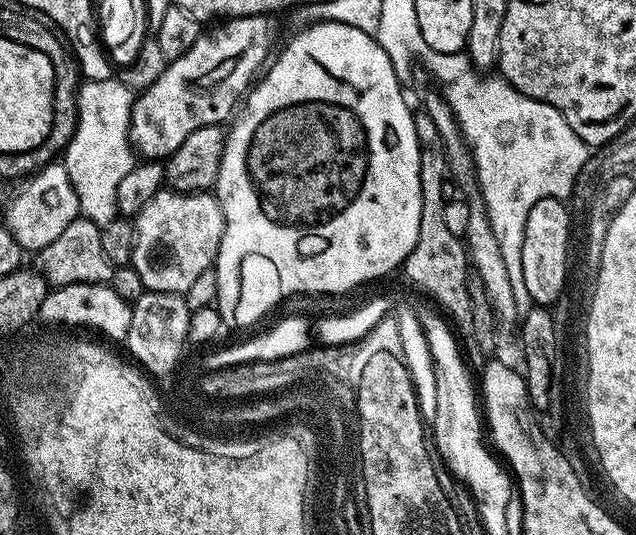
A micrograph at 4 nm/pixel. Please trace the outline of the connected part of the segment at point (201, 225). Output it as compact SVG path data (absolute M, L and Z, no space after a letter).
M161 190L158 194L154 194L154 198L150 198L150 202L146 202L146 206L142 206L142 210L134 217L135 236L133 238L131 268L138 272L141 278L142 286L149 292L175 292L182 294L186 290L190 290L190 286L198 278L198 274L202 274L202 270L213 267L216 262L216 255L220 249L222 242L222 234L224 233L224 215L220 209L220 204L216 201L215 195L209 194L207 191L197 192L173 192L171 190Z

